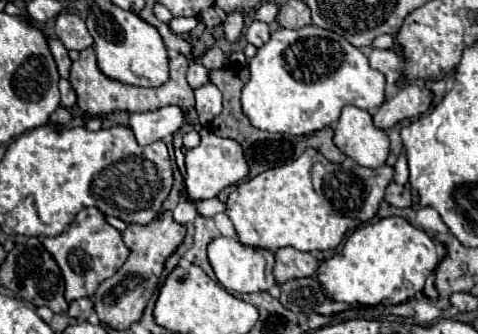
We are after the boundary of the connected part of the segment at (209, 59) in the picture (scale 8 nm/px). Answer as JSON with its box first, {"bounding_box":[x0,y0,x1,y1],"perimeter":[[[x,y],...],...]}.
{"bounding_box":[200,47,228,69],"perimeter":[[[212,47],[208,49],[202,57],[200,57],[200,63],[206,67],[206,69],[218,69],[218,67],[224,67],[228,63],[228,55],[218,49],[218,47]]]}

